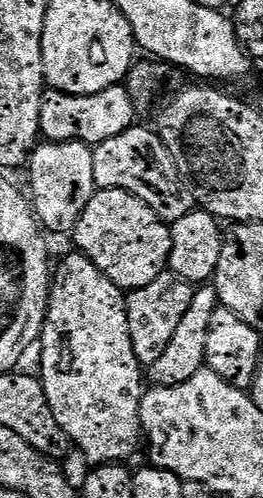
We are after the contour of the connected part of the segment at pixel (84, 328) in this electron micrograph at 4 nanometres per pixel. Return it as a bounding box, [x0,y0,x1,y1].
[39,253,145,465]

